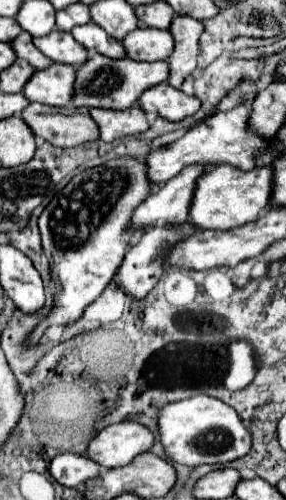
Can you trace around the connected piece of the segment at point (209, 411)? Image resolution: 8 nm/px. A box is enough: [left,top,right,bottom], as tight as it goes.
[158,395,250,467]

